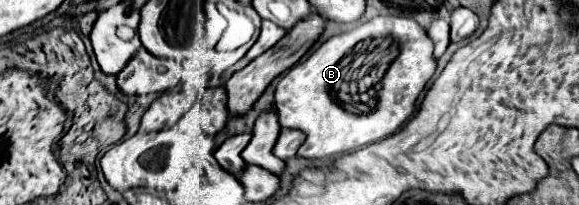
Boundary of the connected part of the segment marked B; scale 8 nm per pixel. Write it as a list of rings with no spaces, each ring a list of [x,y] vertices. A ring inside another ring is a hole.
[[[376,16],[370,22],[364,22],[350,32],[332,36],[320,44],[302,64],[290,68],[276,86],[280,126],[298,128],[306,134],[306,142],[300,146],[298,156],[320,160],[334,154],[352,152],[394,134],[404,122],[412,118],[416,100],[426,90],[428,80],[436,72],[436,58],[446,52],[448,44],[450,24],[446,20],[434,20],[426,34],[426,30],[416,20],[404,16]]]

